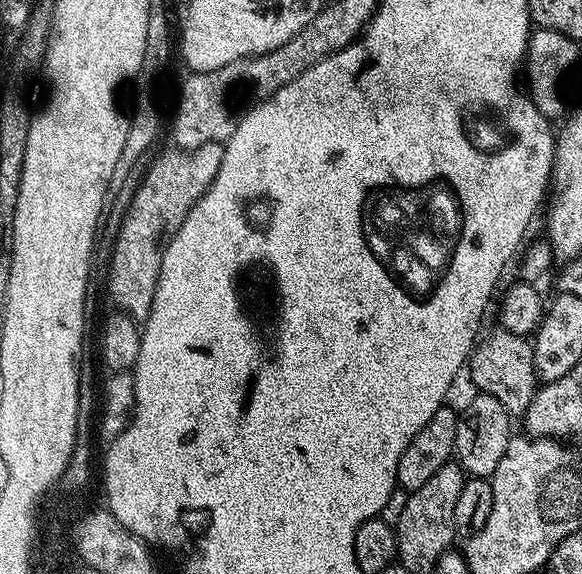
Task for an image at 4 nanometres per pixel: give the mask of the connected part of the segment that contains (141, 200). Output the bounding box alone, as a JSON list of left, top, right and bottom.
[108,141,224,323]

